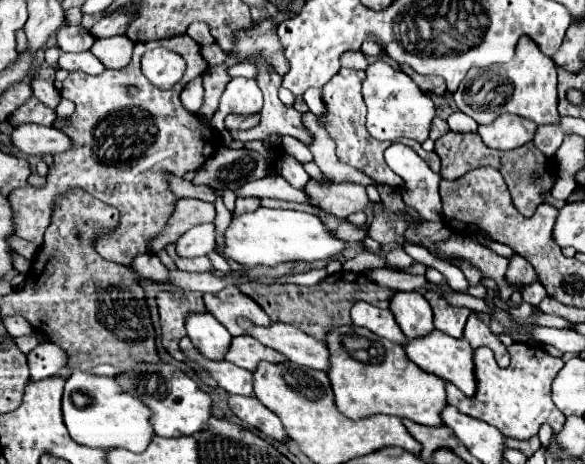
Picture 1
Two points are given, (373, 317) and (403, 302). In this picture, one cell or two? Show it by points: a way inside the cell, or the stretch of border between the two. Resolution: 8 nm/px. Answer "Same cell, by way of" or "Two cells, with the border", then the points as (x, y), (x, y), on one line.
Two cells, with the border (390, 308), (396, 318), (396, 323), (404, 332), (407, 340)

